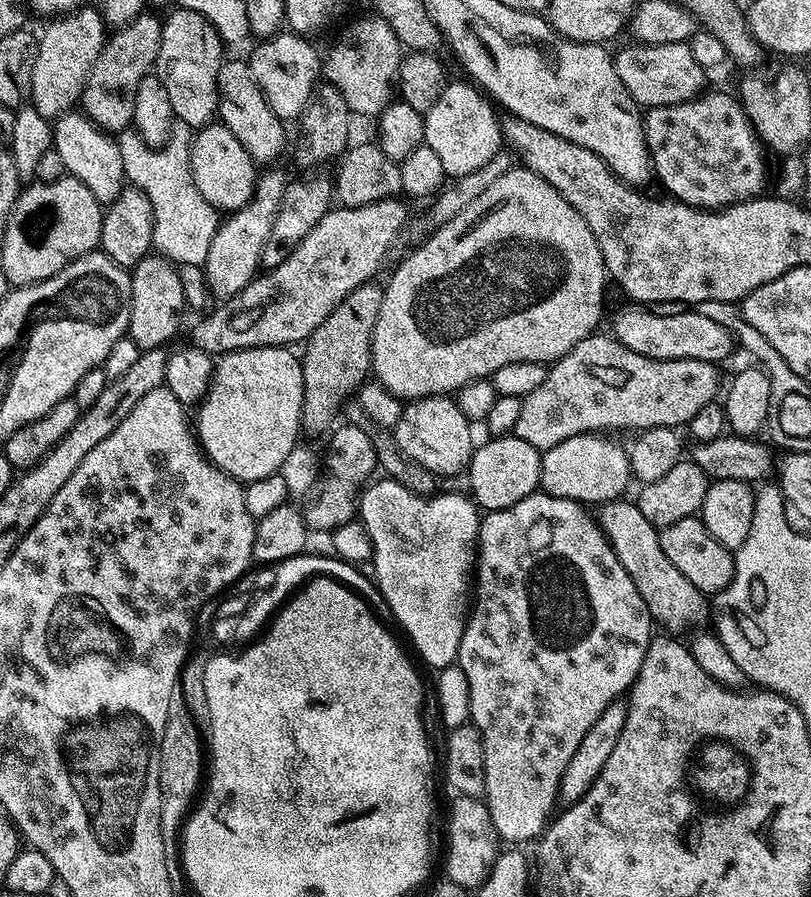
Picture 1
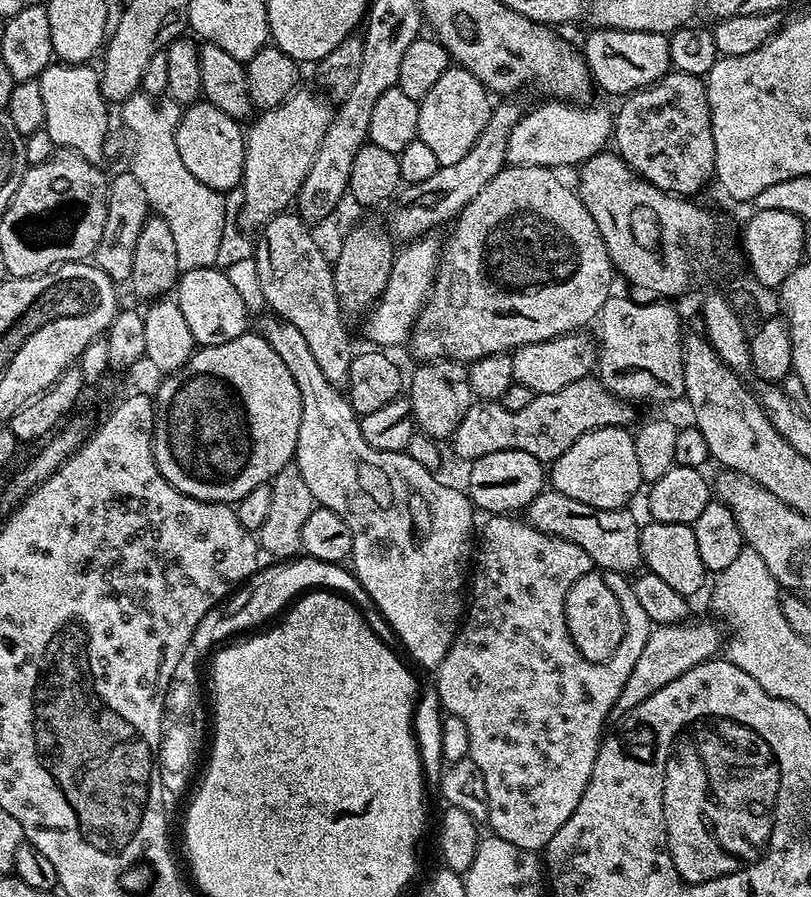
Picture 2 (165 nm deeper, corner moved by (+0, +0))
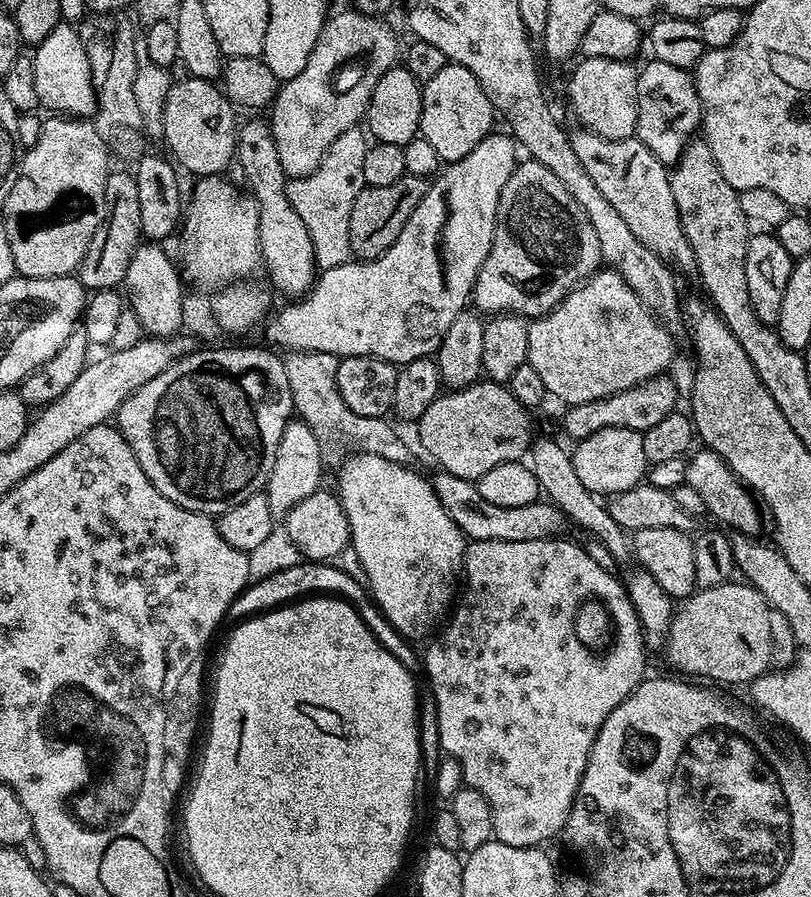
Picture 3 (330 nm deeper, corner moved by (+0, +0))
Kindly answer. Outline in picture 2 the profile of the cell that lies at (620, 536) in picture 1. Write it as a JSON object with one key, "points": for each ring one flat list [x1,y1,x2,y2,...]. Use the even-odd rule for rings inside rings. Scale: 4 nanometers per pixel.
{"points":[[551,490,539,492,526,509,526,523,542,530,542,534,550,534,562,538,566,542,574,542,592,560,593,565,619,574,635,573,641,567,640,529,634,517,624,508,602,510,594,506,586,506,586,502,574,502,574,498,566,498,566,494,558,494]]}

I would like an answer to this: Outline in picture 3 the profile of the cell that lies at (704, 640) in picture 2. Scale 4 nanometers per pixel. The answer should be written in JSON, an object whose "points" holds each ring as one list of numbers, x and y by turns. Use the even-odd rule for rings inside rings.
{"points":[[747,582,736,583,701,588,675,609,672,625,668,627,668,635,662,645,662,653,680,671,677,673,690,678,705,676,720,684,748,686,754,678,773,667,774,613,757,588]]}

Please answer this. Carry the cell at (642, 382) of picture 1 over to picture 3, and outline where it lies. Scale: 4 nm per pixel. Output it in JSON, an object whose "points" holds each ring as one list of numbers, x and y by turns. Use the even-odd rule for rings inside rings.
{"points":[[484,378,468,388,445,391,434,402,430,402,430,406,426,406,418,421,420,444,440,463,443,471,475,482,486,474,486,470,494,470,494,466,502,466,502,462,520,460,523,452,525,455,531,449,534,431,528,416,531,415,516,401,507,386]]}

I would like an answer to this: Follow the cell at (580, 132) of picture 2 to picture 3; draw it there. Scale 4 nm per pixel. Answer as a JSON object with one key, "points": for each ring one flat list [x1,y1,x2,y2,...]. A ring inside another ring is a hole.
{"points":[[590,56,581,61,568,80,568,100,572,103,573,114,584,123,581,125,587,131,597,132,602,138,633,139,638,122,637,65,605,56]]}

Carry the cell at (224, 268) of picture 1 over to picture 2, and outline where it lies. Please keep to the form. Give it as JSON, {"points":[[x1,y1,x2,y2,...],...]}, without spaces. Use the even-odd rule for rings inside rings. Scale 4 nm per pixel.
{"points":[[297,90,278,106,261,111,260,117,257,115,251,121,252,129,247,129,244,141,244,205,240,208,242,227,259,230,277,212,285,211,295,201,306,174,310,174,310,166,314,166,314,154,318,154,318,146,322,146,322,138,330,126,334,111,333,105,328,105,323,100,325,97,319,91,316,92]]}

